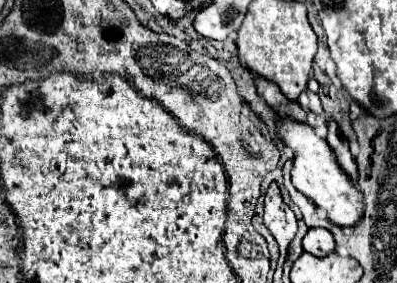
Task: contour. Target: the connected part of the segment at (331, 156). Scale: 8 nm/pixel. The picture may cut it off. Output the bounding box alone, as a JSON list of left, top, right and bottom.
[279,118,363,226]

